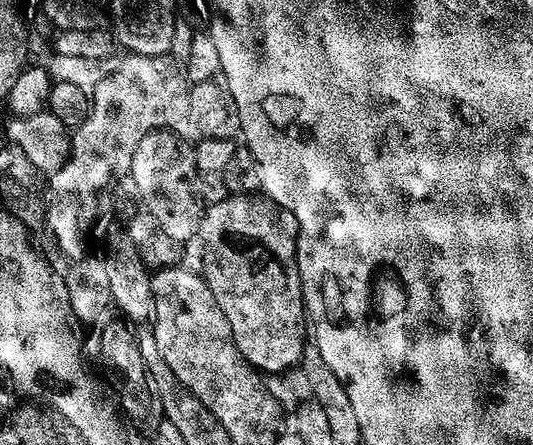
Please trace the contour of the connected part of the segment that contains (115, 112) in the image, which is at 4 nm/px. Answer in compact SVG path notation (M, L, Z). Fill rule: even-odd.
M126 54L123 57L117 61L115 71L92 89L92 103L86 120L72 132L69 159L63 168L55 175L51 175L48 180L51 190L58 195L58 204L51 203L47 207L45 224L53 229L54 236L58 236L58 244L62 244L66 260L70 260L70 272L66 272L66 280L61 283L62 288L70 284L70 288L64 292L64 300L68 305L69 315L75 321L78 319L84 327L94 328L93 330L101 329L104 323L103 317L94 315L101 310L102 303L107 303L108 295L102 291L102 288L94 288L90 280L82 280L82 272L86 272L86 268L82 268L82 264L74 264L74 260L82 256L82 228L95 227L95 223L86 220L86 216L90 216L90 208L74 208L74 200L78 200L78 204L82 204L82 200L86 200L86 204L94 204L94 192L98 192L98 188L108 186L113 176L129 177L136 146L140 146L140 138L144 138L144 134L159 130L181 129L181 124L185 125L190 118L191 85L180 71L179 65L169 55Z

